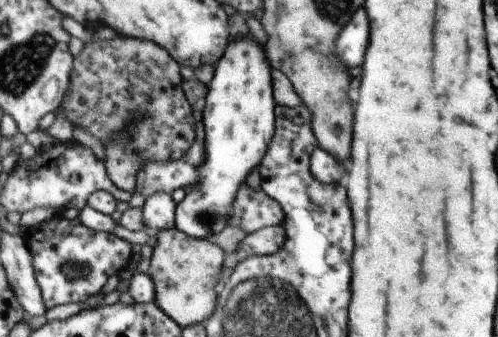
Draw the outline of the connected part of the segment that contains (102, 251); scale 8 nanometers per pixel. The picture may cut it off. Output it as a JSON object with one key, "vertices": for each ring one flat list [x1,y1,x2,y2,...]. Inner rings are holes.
{"vertices":[[79,217,72,220,52,218,44,221,32,228,26,238,29,251,33,258,33,271,41,288,41,295,47,309,54,308,58,304,70,304,70,302,85,302,90,296,101,293,104,284,113,274,120,273,126,269,132,262,132,245,127,241,120,239,114,233,95,231,86,228],[67,262,73,262,77,265,88,265,88,276,82,279,70,280,62,271,61,266]]}

